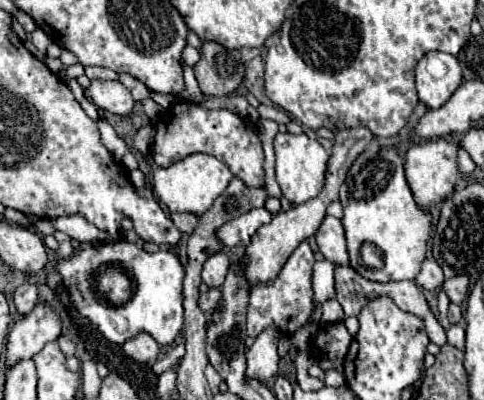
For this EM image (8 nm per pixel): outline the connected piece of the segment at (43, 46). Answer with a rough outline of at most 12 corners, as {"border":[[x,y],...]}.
{"border":[[43,29],[31,33],[31,43],[45,53],[51,39]]}

